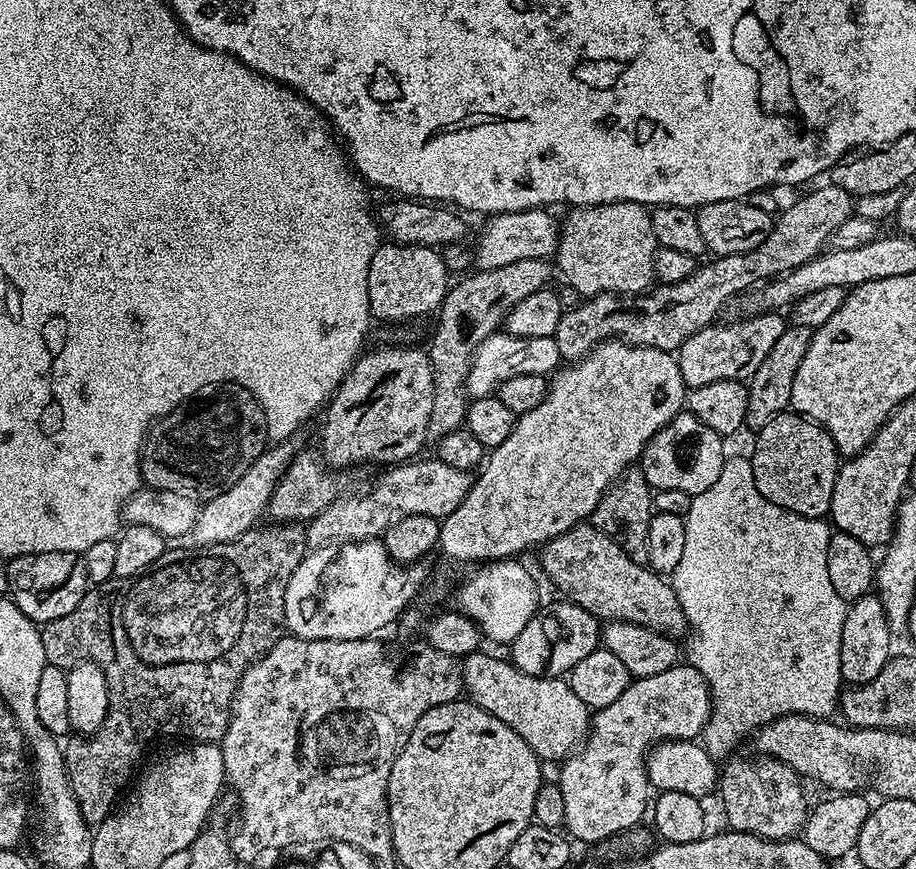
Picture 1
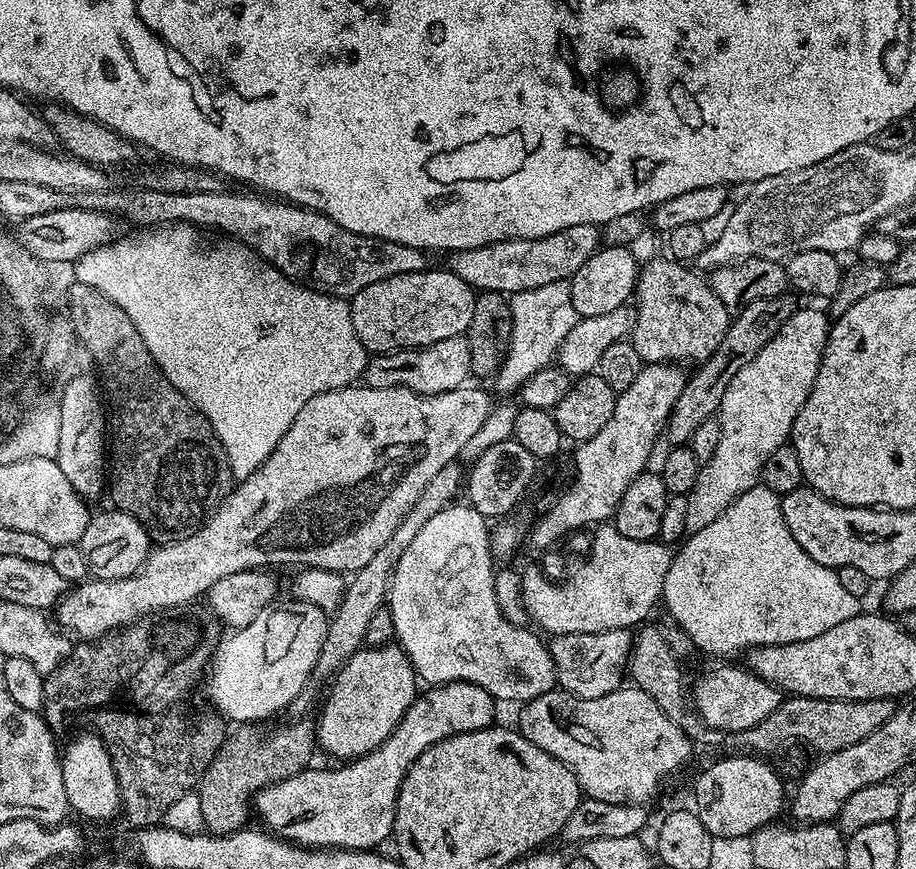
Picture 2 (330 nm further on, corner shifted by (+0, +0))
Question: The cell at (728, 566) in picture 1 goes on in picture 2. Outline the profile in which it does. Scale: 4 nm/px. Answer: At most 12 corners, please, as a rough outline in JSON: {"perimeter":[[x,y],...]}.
{"perimeter":[[757,483],[679,545],[696,645],[818,638],[862,611]]}

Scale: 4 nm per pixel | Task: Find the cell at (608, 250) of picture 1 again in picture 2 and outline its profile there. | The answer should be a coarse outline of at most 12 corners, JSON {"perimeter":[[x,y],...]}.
{"perimeter":[[679,260],[636,279],[630,341],[644,364],[699,366],[730,323]]}

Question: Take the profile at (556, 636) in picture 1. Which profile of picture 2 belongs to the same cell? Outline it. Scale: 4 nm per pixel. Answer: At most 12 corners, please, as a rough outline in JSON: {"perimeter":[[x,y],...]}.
{"perimeter":[[437,684],[365,756],[260,789],[271,835],[379,849],[412,763],[491,728],[497,701]]}

